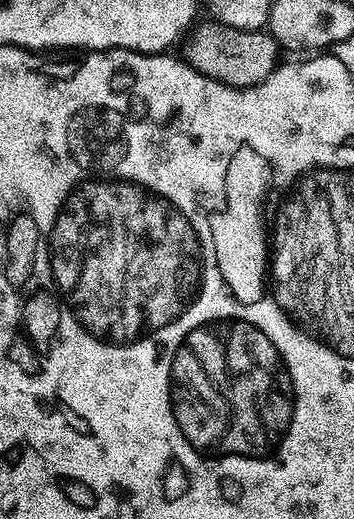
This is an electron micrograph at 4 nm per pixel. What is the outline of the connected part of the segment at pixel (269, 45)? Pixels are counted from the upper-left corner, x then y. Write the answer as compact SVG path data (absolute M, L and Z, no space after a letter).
M215 20L195 25L185 37L183 59L199 74L228 86L257 86L269 77L278 64L280 47L276 39L265 31L230 28Z

